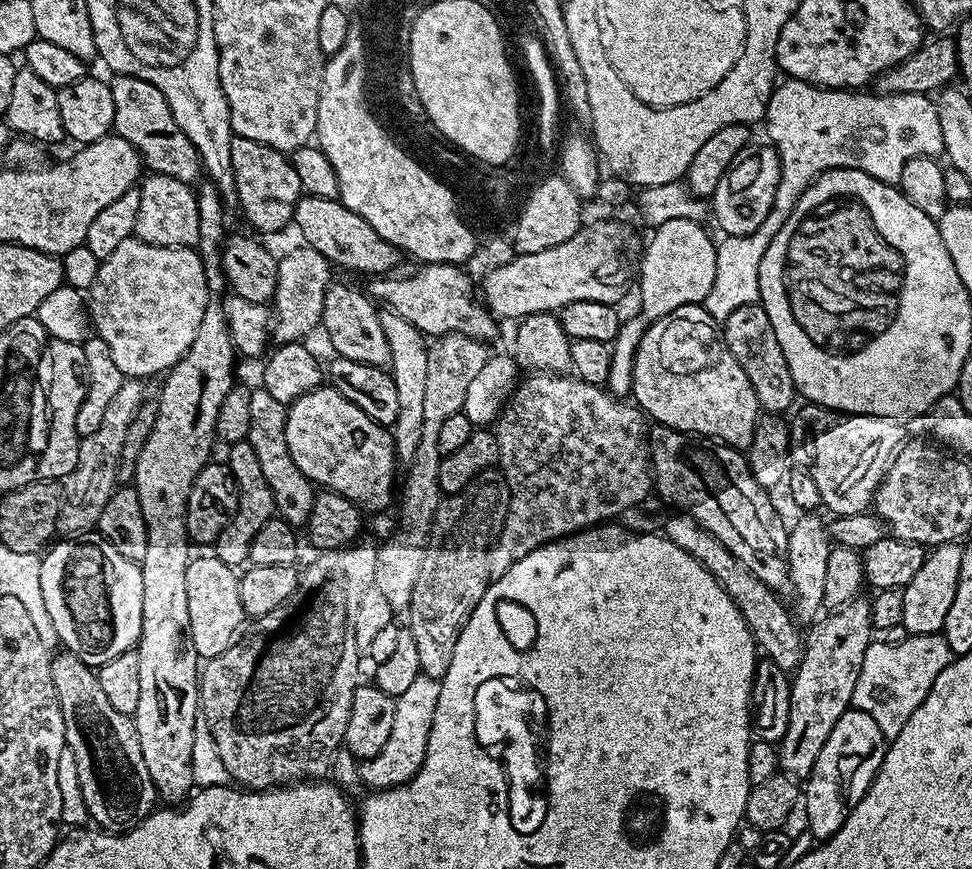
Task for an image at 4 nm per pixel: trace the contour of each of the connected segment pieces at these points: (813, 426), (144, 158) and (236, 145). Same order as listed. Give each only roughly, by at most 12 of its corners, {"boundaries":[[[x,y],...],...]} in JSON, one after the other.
{"boundaries":[[[811,402],[791,463],[832,516],[869,511],[905,443],[890,416]],[[113,75],[115,135],[195,185],[200,155],[158,86]],[[237,135],[239,211],[276,232],[302,195],[291,159]]]}

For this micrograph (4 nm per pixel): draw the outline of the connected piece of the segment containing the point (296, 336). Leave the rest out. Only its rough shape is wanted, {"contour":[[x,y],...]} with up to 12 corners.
{"contour":[[292,248],[276,266],[277,345],[321,327],[333,265]]}

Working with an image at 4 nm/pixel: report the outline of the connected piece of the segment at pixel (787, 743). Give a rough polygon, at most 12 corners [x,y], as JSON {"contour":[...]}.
{"contour":[[857,598],[817,619],[791,677],[780,772],[807,781],[874,640]]}

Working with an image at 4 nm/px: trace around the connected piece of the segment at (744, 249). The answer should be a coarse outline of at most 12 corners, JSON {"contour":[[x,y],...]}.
{"contour":[[784,78],[768,99],[780,181],[766,222],[716,244],[702,306],[760,302],[758,266],[823,172],[899,185],[944,151],[922,94]]}

